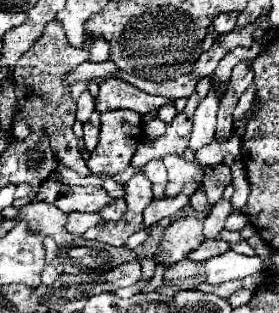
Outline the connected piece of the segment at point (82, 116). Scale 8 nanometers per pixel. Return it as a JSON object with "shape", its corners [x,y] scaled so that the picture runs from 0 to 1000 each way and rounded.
{"shape":[[[315,288],[280,313],[280,351],[272,351],[272,377],[287,390],[308,390],[323,377],[323,364],[337,358],[337,313],[315,300]]]}

